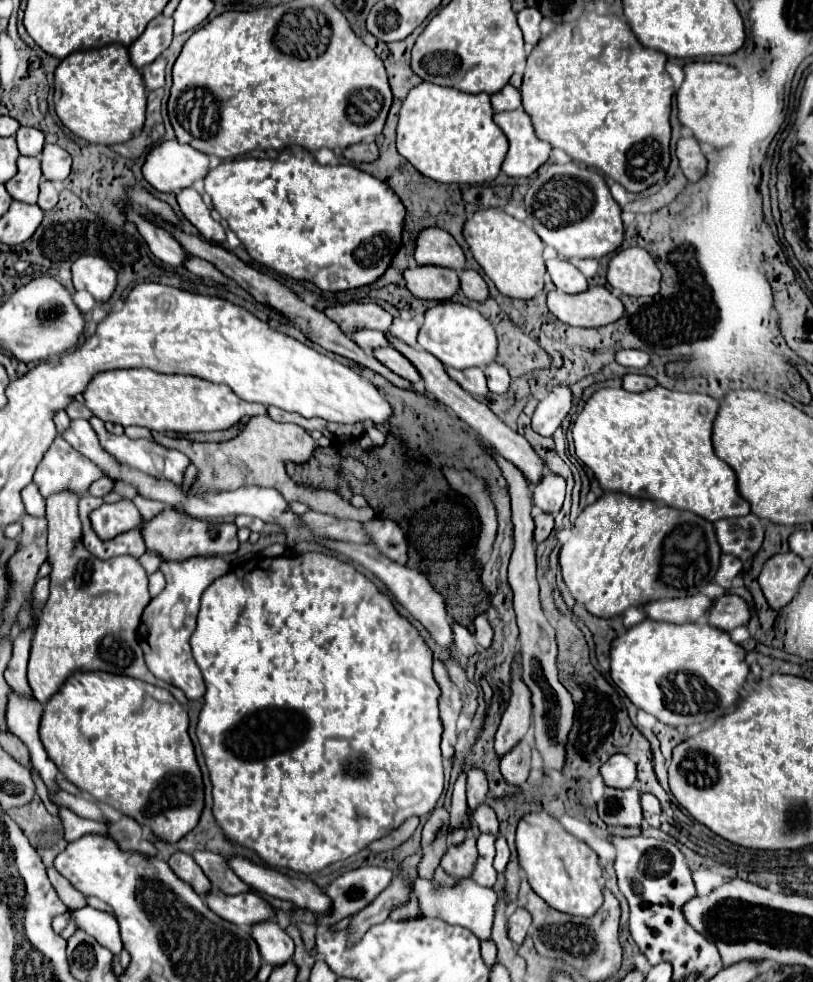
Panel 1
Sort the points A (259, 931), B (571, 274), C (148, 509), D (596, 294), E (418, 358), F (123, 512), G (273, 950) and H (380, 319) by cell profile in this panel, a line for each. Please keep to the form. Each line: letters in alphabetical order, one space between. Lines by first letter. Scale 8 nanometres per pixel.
A G
B
C
D
E
F
H

